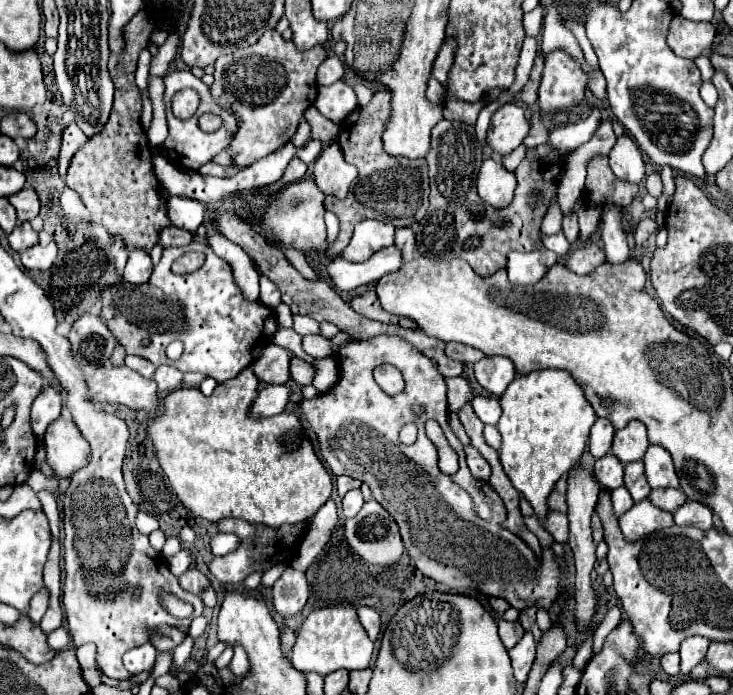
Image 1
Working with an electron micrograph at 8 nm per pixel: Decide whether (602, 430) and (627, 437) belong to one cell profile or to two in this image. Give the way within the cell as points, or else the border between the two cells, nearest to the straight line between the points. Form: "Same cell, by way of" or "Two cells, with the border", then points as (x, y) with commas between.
Two cells, with the border (610, 452), (613, 444), (613, 439), (615, 437), (615, 431)

